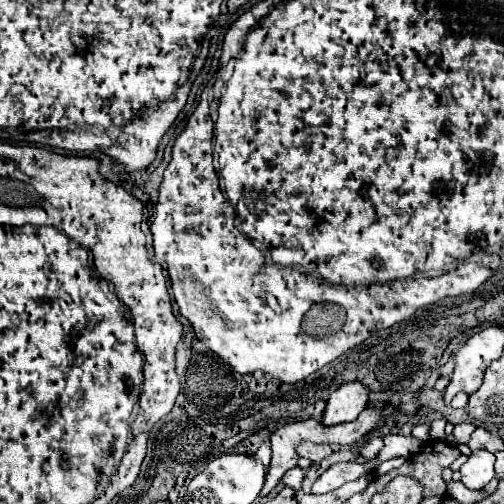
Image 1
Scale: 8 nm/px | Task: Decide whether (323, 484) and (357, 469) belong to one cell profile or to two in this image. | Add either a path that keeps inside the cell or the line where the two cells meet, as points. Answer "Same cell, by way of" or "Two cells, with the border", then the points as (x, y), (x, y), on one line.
Same cell, by way of (339, 474)

